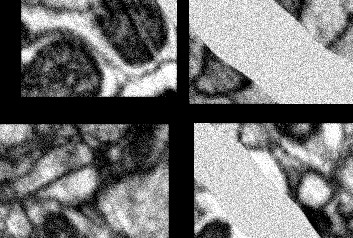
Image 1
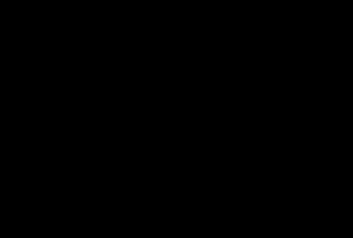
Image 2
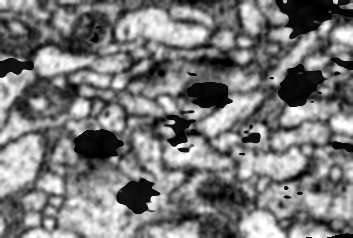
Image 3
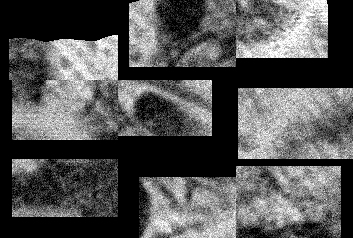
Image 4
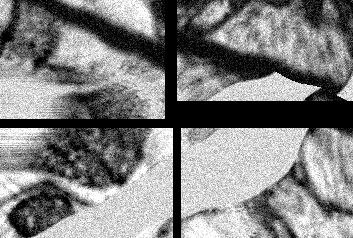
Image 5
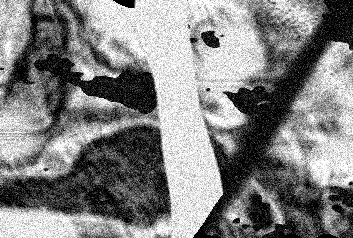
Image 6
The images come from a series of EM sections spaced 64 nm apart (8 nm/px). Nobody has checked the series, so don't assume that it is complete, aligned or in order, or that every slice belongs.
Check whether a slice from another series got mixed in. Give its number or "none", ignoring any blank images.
3

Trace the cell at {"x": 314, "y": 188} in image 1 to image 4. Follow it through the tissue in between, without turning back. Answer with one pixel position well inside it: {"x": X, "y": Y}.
{"x": 248, "y": 219}

